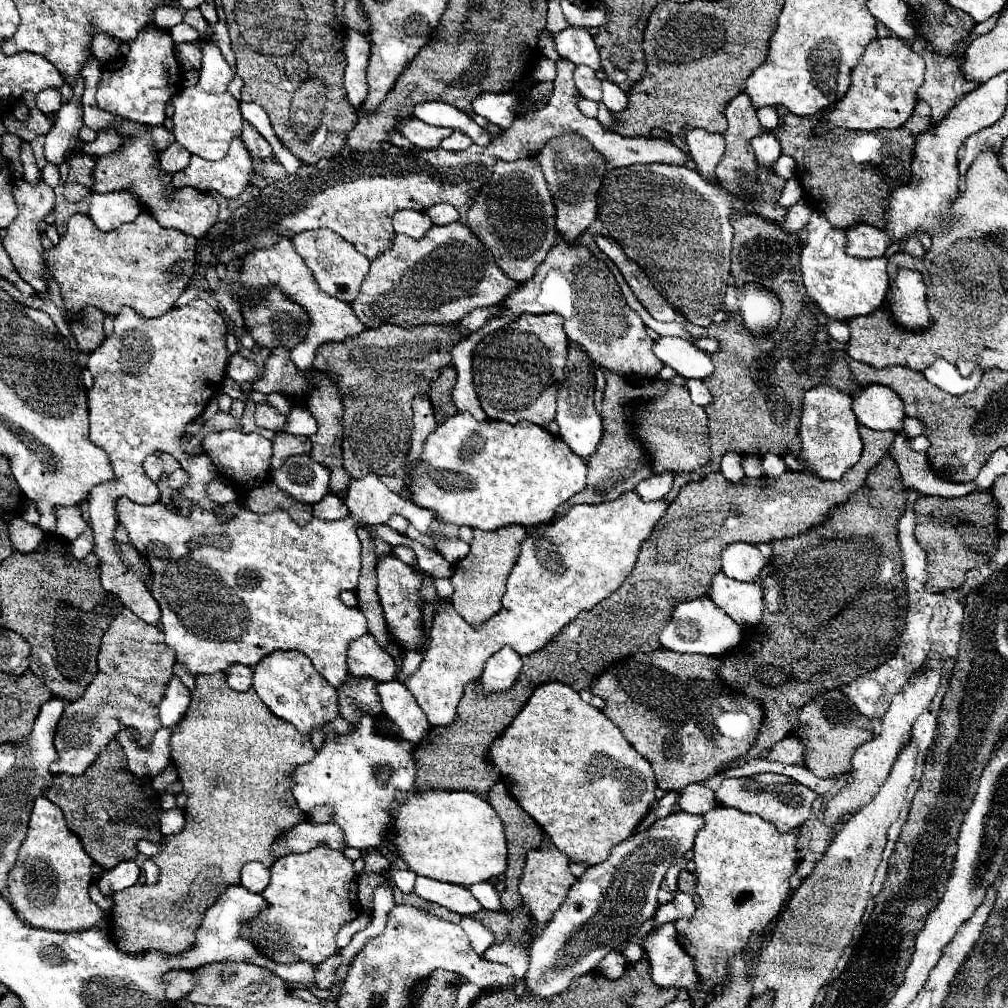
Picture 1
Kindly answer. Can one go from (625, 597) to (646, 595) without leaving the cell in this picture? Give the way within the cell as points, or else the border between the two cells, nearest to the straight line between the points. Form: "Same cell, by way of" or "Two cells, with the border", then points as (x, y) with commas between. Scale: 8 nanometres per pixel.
Same cell, by way of (635, 599)

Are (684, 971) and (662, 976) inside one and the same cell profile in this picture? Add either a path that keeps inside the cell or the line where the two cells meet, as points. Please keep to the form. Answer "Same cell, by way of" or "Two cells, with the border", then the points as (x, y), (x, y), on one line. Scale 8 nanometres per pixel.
Same cell, by way of (673, 970)

